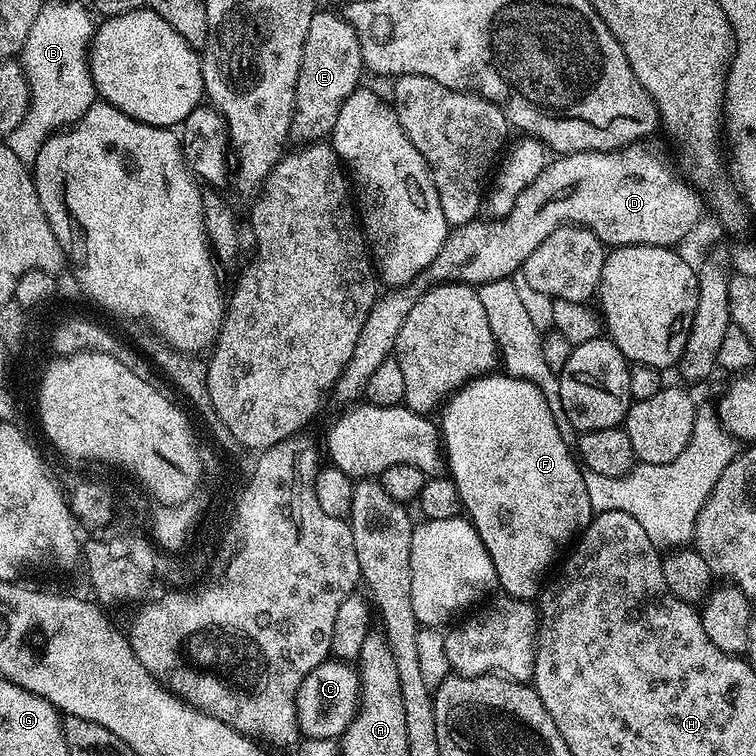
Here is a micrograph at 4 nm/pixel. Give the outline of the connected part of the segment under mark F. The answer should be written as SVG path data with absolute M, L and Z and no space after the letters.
M489 374L480 376L476 380L469 380L452 393L439 409L438 433L442 441L442 456L446 461L447 475L456 484L463 511L466 513L467 519L471 520L472 525L478 530L478 534L490 554L496 571L499 591L504 591L501 593L513 600L532 602L537 599L542 588L542 583L540 584L540 580L536 576L542 575L551 566L552 559L559 554L560 548L567 549L579 537L580 533L588 527L588 523L592 521L594 513L590 506L590 498L586 494L585 473L582 471L569 441L564 440L562 434L558 434L558 426L554 426L554 417L550 415L550 406L546 406L546 398L542 398L542 390L538 390L538 386L534 386L530 382L507 374L496 375Z

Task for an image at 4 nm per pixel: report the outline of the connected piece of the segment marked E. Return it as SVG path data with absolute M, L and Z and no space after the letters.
M317 10L310 18L310 30L302 50L302 66L298 70L292 136L301 136L304 142L320 142L331 137L334 122L338 122L338 110L342 110L342 102L346 102L346 98L361 87L360 75L365 75L365 72L358 34L354 34L351 22L344 19L339 11Z

